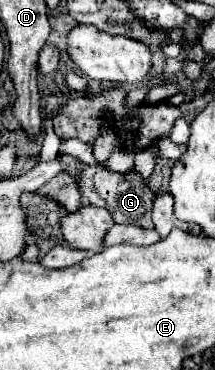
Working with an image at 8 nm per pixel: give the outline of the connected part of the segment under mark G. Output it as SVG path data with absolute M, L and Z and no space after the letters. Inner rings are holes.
M77 163L81 165L79 169L79 191L85 197L87 203L95 205L95 207L105 207L109 209L109 213L113 215L115 223L129 223L129 225L139 225L143 229L153 229L153 221L151 221L151 211L153 211L153 201L155 201L155 193L143 185L143 179L139 173L135 171L127 171L127 173L115 173L109 171L101 165L85 165L85 163Z

